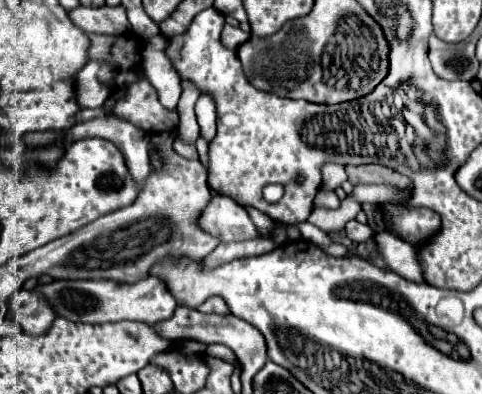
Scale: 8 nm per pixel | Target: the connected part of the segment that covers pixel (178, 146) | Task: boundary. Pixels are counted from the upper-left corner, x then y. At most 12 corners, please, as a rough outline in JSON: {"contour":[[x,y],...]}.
{"contour":[[175,139],[173,149],[185,159],[197,159],[195,145]]}

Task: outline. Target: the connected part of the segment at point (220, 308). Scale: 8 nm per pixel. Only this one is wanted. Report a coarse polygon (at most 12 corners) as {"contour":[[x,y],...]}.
{"contour":[[219,296],[207,299],[197,307],[201,313],[225,314],[229,308]]}

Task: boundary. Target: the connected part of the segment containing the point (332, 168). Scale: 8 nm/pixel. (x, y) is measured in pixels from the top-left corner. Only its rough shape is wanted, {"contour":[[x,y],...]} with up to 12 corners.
{"contour":[[323,165],[323,189],[335,189],[347,181],[345,167]]}

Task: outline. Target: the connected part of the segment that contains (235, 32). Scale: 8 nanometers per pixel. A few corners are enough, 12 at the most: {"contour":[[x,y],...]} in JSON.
{"contour":[[225,25],[221,43],[237,49],[249,39],[249,33],[239,27]]}

